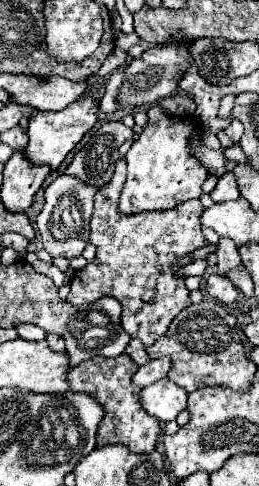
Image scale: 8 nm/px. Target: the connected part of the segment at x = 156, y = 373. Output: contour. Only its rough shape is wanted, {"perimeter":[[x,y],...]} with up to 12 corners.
{"perimeter":[[171,358],[139,366],[133,384],[145,388],[165,378]]}

